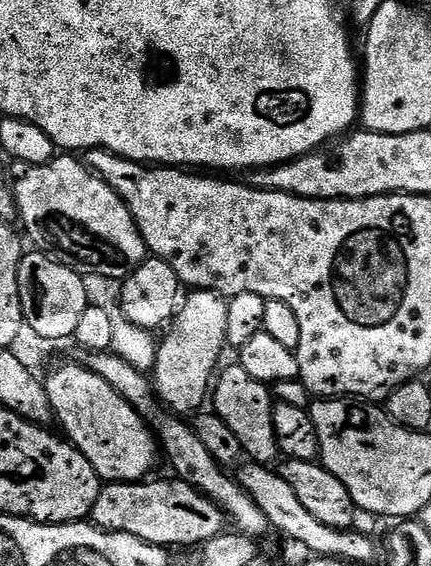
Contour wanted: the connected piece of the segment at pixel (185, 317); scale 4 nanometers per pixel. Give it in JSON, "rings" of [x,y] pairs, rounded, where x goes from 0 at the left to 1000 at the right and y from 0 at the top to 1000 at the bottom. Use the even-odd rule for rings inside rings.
{"rings":[[[459,511],[436,521],[439,527],[432,523],[418,534],[390,576],[392,590],[383,597],[378,594],[371,597],[360,648],[350,661],[355,686],[364,689],[374,714],[413,733],[439,733],[429,730],[448,728],[455,731],[473,708],[478,714],[490,694],[490,675],[506,650],[503,636],[510,634],[513,622],[524,622],[527,617],[522,594],[529,530],[503,518],[492,518],[487,511]]]}

